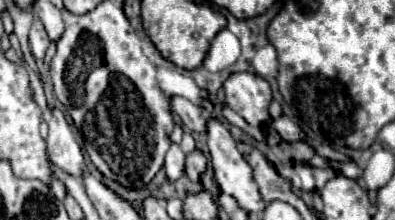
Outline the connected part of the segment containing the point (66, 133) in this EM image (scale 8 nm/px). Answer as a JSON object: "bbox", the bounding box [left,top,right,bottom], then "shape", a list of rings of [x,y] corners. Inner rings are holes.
{"bbox":[48,109,86,177],"shape":[[[54,109],[52,111],[52,119],[48,121],[48,155],[52,159],[52,163],[66,171],[72,177],[82,177],[86,173],[86,165],[84,165],[84,157],[82,157],[82,149],[74,139],[74,133],[66,121],[66,117],[62,115],[62,111]]]}

